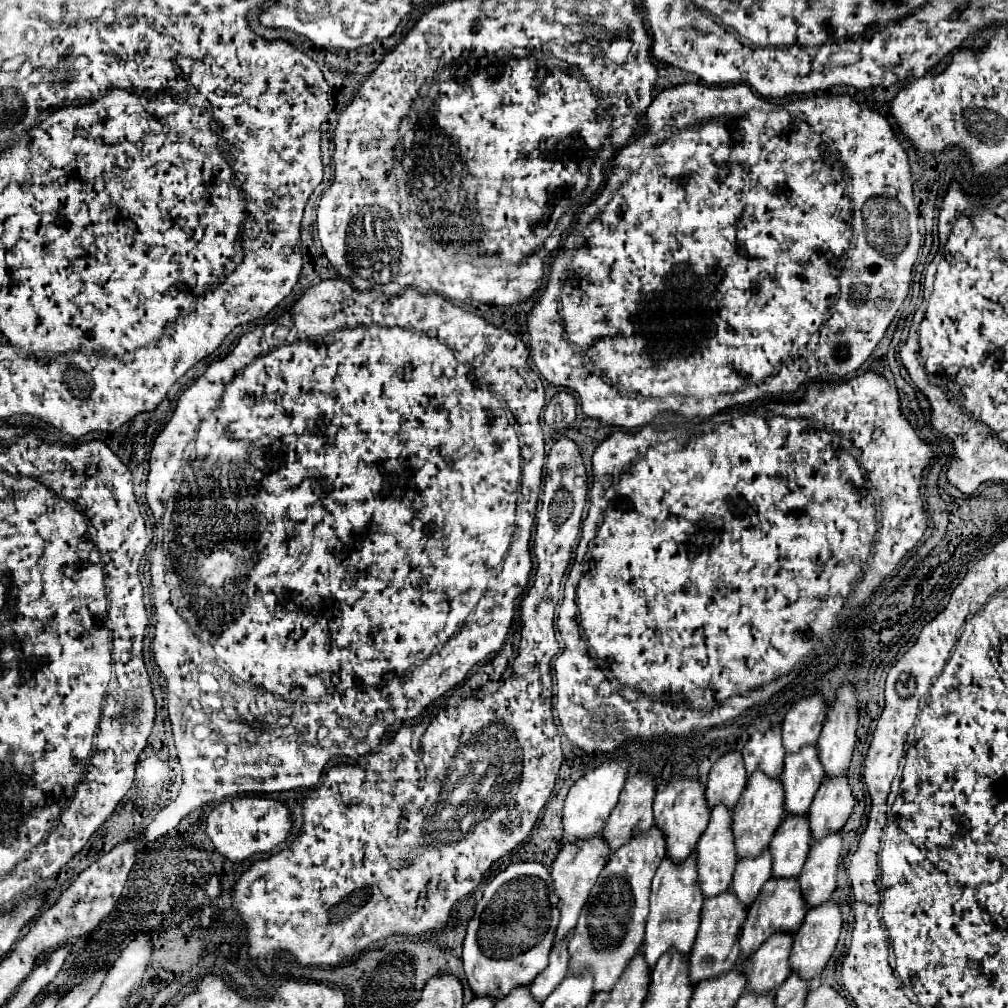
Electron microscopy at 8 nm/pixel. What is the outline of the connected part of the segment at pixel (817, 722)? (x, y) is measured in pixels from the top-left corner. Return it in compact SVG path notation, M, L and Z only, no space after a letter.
M821 695L801 699L785 715L783 721L783 747L787 753L797 753L803 745L817 743L825 721L825 703Z

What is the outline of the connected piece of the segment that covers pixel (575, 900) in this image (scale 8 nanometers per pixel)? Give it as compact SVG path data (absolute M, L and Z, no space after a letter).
M601 833L593 835L593 839L585 839L585 843L571 843L569 847L561 847L557 859L551 865L553 891L561 899L561 921L555 929L555 943L565 939L573 931L573 927L577 925L577 915L579 915L581 907L585 905L589 891L591 891L593 883L597 881L601 869L605 867L607 859L609 859L609 853L607 853Z

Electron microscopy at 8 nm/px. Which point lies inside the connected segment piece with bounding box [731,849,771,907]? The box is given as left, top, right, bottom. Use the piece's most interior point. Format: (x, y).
(750, 874)

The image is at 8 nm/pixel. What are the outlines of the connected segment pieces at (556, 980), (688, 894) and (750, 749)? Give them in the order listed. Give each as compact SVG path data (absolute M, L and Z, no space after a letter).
M561 943L561 947L553 947L551 949L549 965L529 985L531 997L537 1003L543 1003L543 999L547 999L547 995L565 979L565 975L567 975L567 961L569 961L569 953L567 953L565 943Z
M693 855L685 859L681 867L673 867L669 859L663 859L653 877L651 913L647 919L645 945L643 945L643 955L649 965L649 971L653 971L659 957L669 949L677 949L685 957L691 953L691 947L695 943L695 935L699 929L699 913L703 907L701 891L697 891L697 867L693 867L693 863L695 863Z
M777 727L769 729L767 733L753 733L741 753L747 775L759 769L767 777L777 779L783 771L783 759L785 759L785 751L781 751L781 729Z

